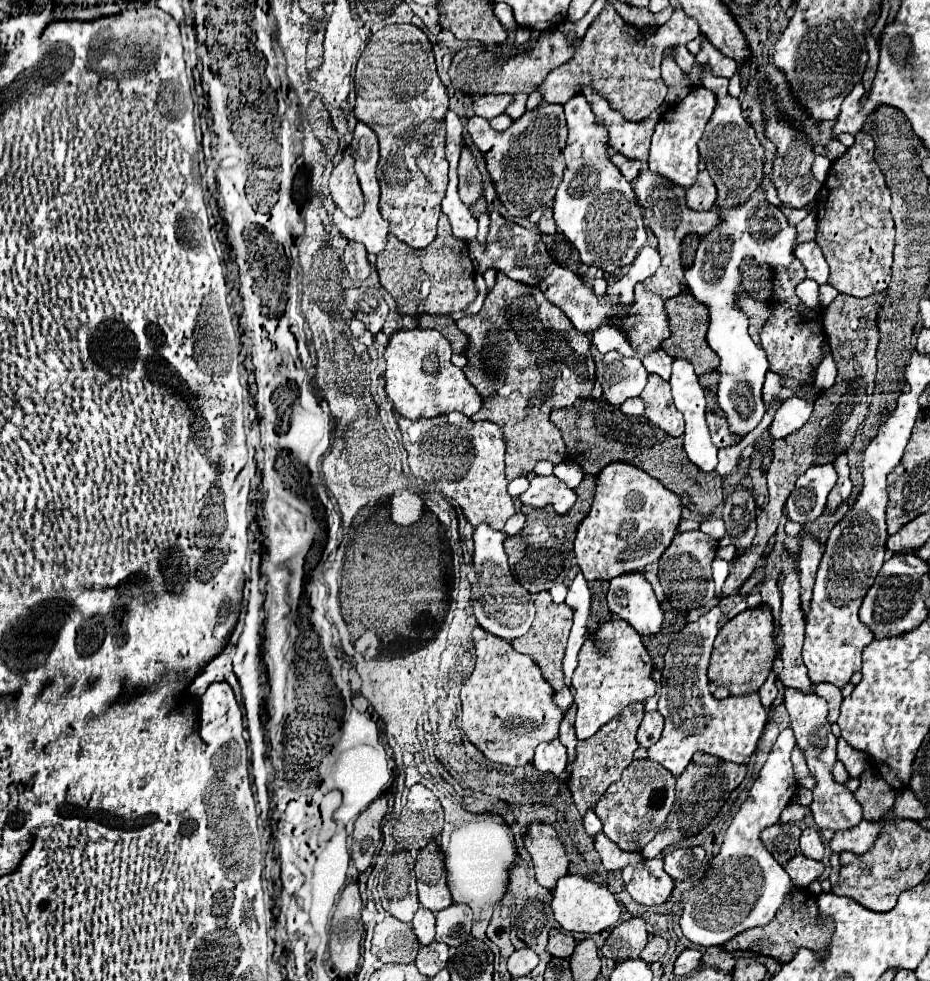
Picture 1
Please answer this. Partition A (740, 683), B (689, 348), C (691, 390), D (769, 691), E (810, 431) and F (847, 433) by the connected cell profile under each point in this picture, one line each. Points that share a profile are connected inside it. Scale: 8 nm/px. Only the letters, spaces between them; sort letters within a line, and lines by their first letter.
A
B
C
D
E F

